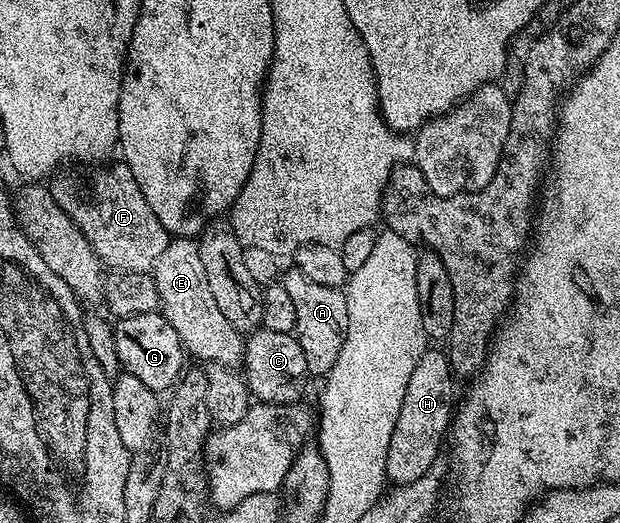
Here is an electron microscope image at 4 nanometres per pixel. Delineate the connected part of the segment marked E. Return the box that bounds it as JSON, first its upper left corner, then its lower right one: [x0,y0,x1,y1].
[153,237,245,367]

